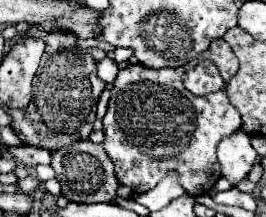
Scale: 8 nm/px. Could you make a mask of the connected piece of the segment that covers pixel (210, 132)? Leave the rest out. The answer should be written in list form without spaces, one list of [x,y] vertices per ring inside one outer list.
[[[223,38],[213,40],[205,54],[199,54],[177,68],[151,70],[141,64],[129,64],[119,70],[103,118],[103,148],[115,164],[119,184],[129,186],[135,194],[155,188],[169,172],[179,174],[179,184],[191,196],[209,194],[219,180],[217,146],[225,136],[241,128],[241,116],[229,104],[223,90],[207,96],[193,96],[183,88],[181,76],[185,70],[205,58],[219,68],[225,82],[229,82],[239,70],[239,62]]]

